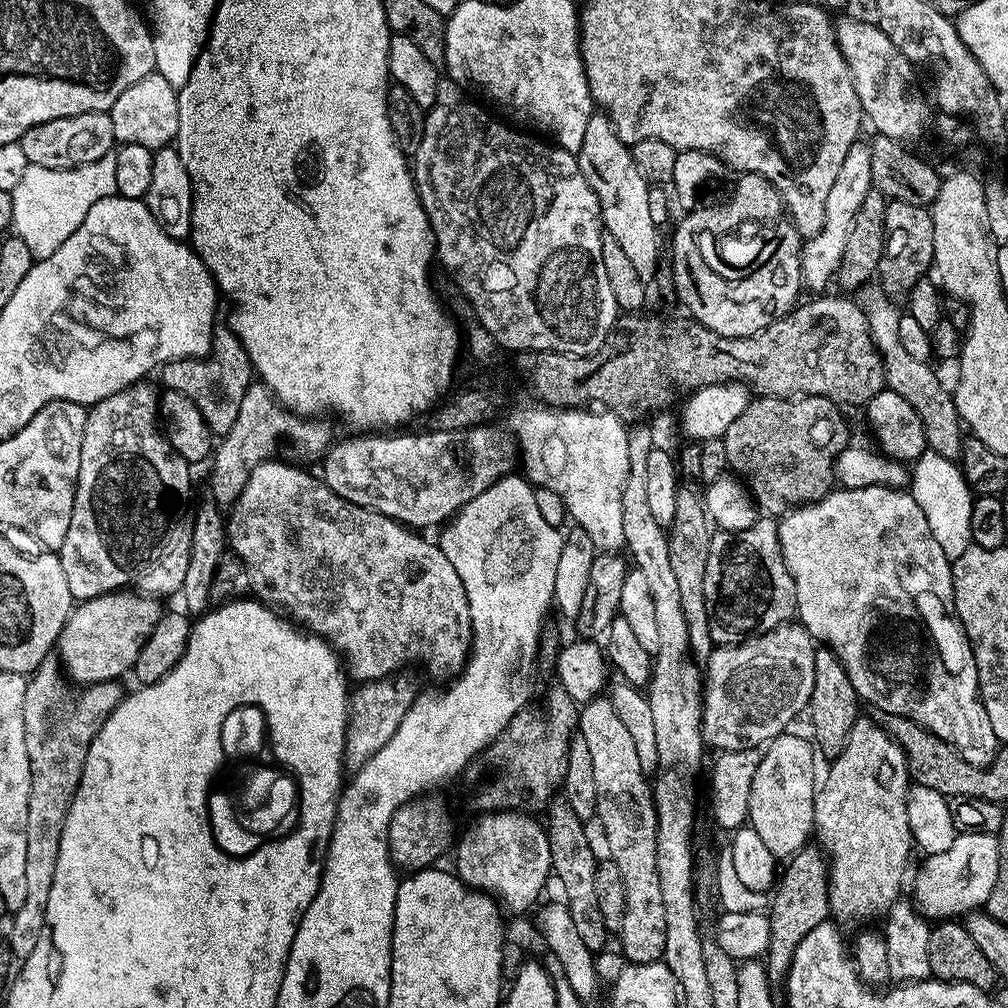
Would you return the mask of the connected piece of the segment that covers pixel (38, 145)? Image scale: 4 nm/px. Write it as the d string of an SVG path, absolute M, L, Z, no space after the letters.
M83 112L66 118L54 118L50 122L30 126L30 130L20 136L18 143L29 164L58 171L76 169L94 163L113 151L116 144L114 122L110 122L108 112Z

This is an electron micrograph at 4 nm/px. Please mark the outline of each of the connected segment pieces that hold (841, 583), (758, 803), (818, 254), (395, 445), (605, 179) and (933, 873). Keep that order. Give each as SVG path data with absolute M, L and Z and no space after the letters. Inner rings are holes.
M866 486L865 488L840 488L839 490L829 491L827 494L811 501L805 502L799 506L793 507L792 512L783 521L782 519L778 524L778 531L780 533L780 553L784 559L786 570L791 574L792 581L794 582L794 590L796 591L796 616L799 623L804 625L812 639L819 642L821 645L831 648L832 653L840 659L842 666L846 670L846 674L850 678L850 682L854 686L857 697L861 701L864 700L868 704L876 704L875 706L881 712L889 712L890 714L898 714L902 718L910 718L915 724L922 725L926 731L932 732L938 738L942 738L955 748L956 753L962 758L966 758L966 762L970 762L979 768L986 768L992 763L992 759L996 757L998 751L998 741L994 734L994 726L990 726L990 717L986 714L986 706L980 700L980 683L978 682L978 666L976 659L972 653L972 647L968 641L968 636L964 633L964 627L961 626L959 620L955 616L946 618L942 614L942 610L938 608L938 602L932 600L930 610L914 610L914 606L910 606L908 602L894 598L890 592L886 594L870 594L868 596L868 604L866 604L866 544L862 544L862 548L856 548L856 562L854 566L844 564L842 558L842 498L846 498L846 530L866 530L866 538L876 538L878 532L898 532L898 534L920 534L926 536L926 528L930 528L926 522L926 514L922 514L922 506L918 506L918 502L912 496L911 491L901 490L898 488L887 488L886 486Z
M781 735L763 749L758 770L754 770L754 783L750 785L748 824L762 838L766 850L777 861L784 862L809 843L808 835L816 824L816 760L817 753L811 743L803 744L796 736Z
M857 142L846 150L846 162L838 169L834 177L834 186L830 186L830 198L826 198L826 222L824 228L812 240L803 245L800 253L800 265L804 271L804 284L807 287L824 290L828 279L837 275L840 259L844 256L846 242L850 238L850 230L854 226L854 218L866 199L866 194L873 191L872 182L872 145Z
M488 427L465 428L459 432L427 430L417 436L352 434L356 436L341 444L333 443L323 453L322 479L334 494L352 504L386 514L413 530L435 529L495 480L513 471L507 446Z
M594 114L590 122L586 122L586 134L582 137L578 159L586 182L590 182L600 203L603 231L622 246L640 277L646 282L651 281L660 260L660 250L656 234L658 225L654 218L650 218L650 185L634 162L631 147L618 138L607 114Z
M959 833L954 838L954 846L942 854L925 855L924 865L916 872L912 880L912 895L915 909L923 917L932 922L948 922L953 918L983 909L990 898L990 890L994 890L994 882L998 882L998 862L1001 858L1000 841L990 834Z

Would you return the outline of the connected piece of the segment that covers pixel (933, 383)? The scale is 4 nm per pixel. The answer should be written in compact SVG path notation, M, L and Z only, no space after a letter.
M883 294L872 296L866 303L868 321L872 331L872 341L876 343L877 350L884 363L884 383L887 391L894 394L902 394L910 406L922 418L922 426L926 434L926 442L931 451L942 454L942 458L950 458L959 461L960 453L964 451L966 436L962 431L962 421L953 400L950 388L940 381L938 373L932 369L933 365L926 361L918 361L913 355L903 349L899 341L899 320L901 313L896 312L897 305Z

